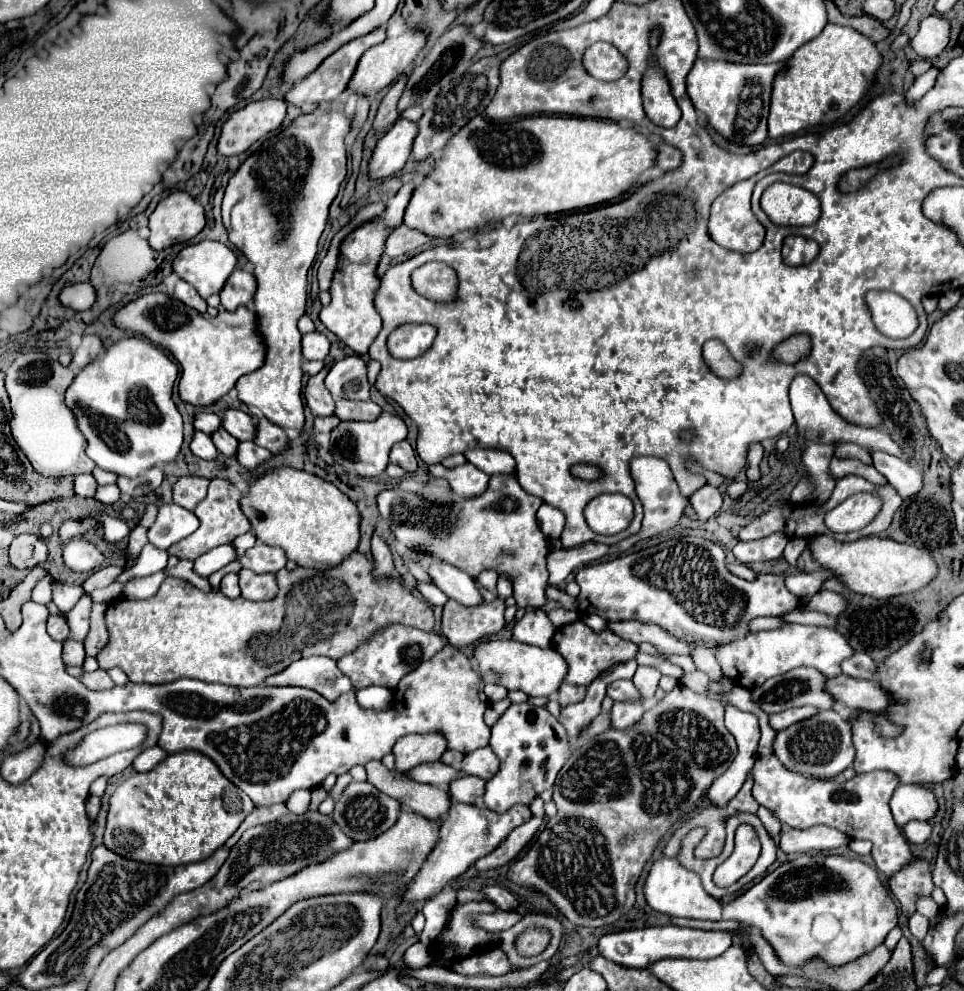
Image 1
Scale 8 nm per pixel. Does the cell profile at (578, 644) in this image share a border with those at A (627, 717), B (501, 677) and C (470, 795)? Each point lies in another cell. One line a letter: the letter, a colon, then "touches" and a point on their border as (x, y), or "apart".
A: apart
B: touches (564, 659)
C: apart

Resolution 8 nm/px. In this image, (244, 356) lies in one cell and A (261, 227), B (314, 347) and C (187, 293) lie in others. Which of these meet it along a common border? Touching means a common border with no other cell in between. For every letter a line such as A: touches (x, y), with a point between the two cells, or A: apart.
A: touches (264, 345)
B: apart
C: touches (188, 305)

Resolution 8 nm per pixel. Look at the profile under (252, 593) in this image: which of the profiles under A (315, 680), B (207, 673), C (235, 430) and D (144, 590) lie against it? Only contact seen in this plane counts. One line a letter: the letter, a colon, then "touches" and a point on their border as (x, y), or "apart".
A: apart
B: touches (265, 599)
C: apart
D: apart

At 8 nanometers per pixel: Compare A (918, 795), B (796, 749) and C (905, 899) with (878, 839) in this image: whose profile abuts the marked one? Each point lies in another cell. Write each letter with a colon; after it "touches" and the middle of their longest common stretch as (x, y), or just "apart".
A: touches (890, 807)
B: touches (786, 767)
C: touches (902, 866)

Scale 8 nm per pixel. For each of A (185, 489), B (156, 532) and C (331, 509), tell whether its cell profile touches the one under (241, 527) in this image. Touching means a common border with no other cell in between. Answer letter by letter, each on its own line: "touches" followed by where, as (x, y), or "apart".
A: touches (204, 496)
B: touches (191, 533)
C: touches (243, 513)

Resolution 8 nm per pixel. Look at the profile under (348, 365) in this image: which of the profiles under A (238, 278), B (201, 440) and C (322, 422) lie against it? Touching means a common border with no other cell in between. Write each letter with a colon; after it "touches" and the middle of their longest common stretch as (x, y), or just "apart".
A: apart
B: apart
C: apart

